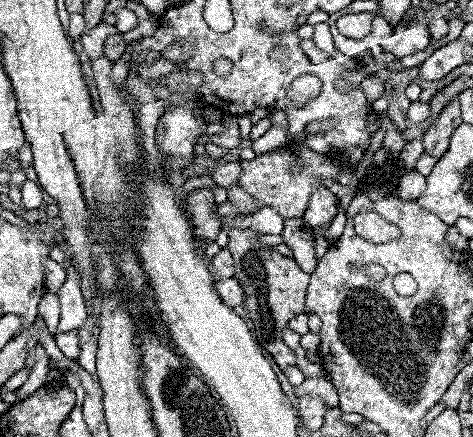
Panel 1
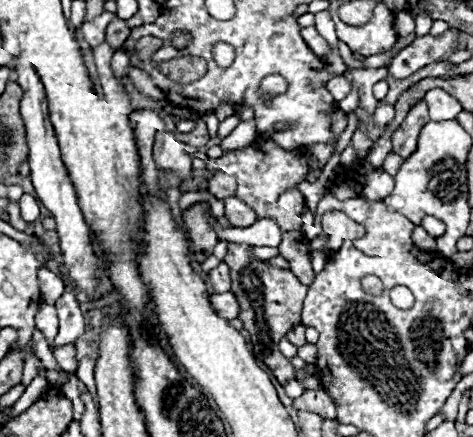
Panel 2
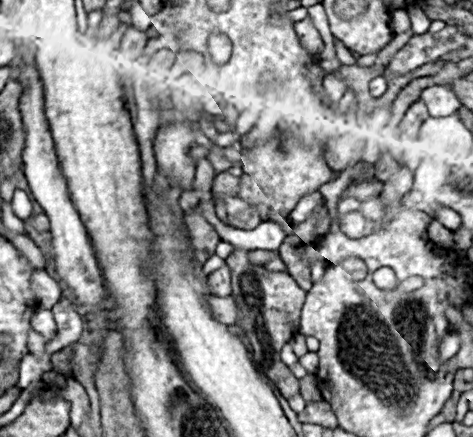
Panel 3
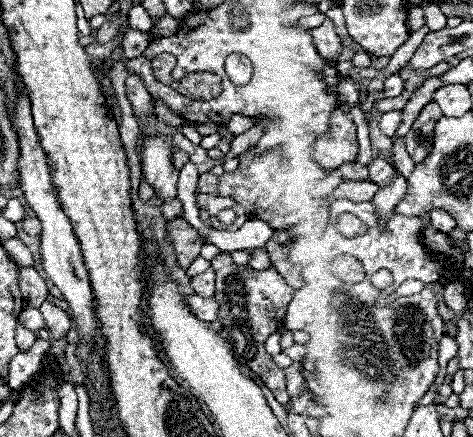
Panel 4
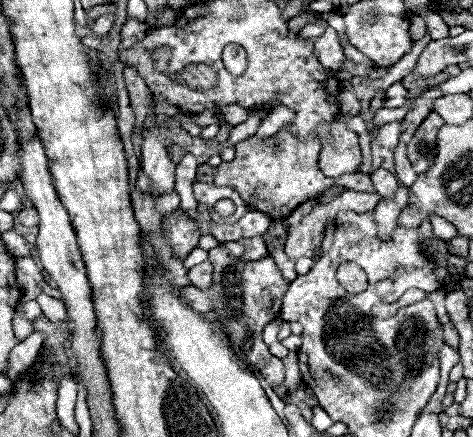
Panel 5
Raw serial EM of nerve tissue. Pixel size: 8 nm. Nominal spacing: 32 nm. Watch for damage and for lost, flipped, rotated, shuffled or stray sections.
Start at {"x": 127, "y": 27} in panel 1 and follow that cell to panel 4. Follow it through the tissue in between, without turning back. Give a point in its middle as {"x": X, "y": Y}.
{"x": 137, "y": 15}

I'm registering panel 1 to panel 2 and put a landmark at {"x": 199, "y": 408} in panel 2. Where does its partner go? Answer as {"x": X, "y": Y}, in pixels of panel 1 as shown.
{"x": 201, "y": 395}

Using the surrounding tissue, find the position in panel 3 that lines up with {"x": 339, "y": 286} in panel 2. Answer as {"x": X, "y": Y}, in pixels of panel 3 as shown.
{"x": 338, "y": 289}

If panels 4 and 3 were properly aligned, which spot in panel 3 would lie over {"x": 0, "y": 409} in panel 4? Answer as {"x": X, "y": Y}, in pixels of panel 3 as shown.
{"x": 9, "y": 409}

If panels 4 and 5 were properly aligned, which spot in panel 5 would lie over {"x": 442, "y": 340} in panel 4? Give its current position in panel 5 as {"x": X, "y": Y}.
{"x": 444, "y": 349}

